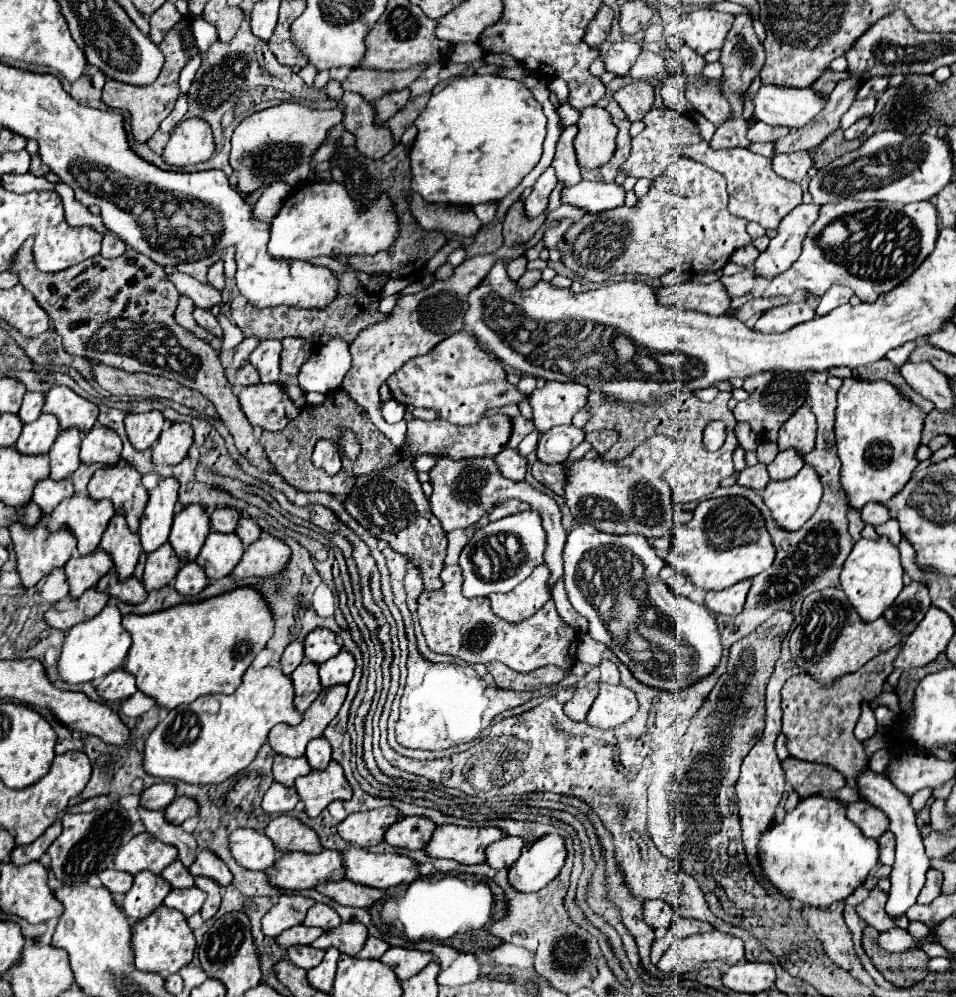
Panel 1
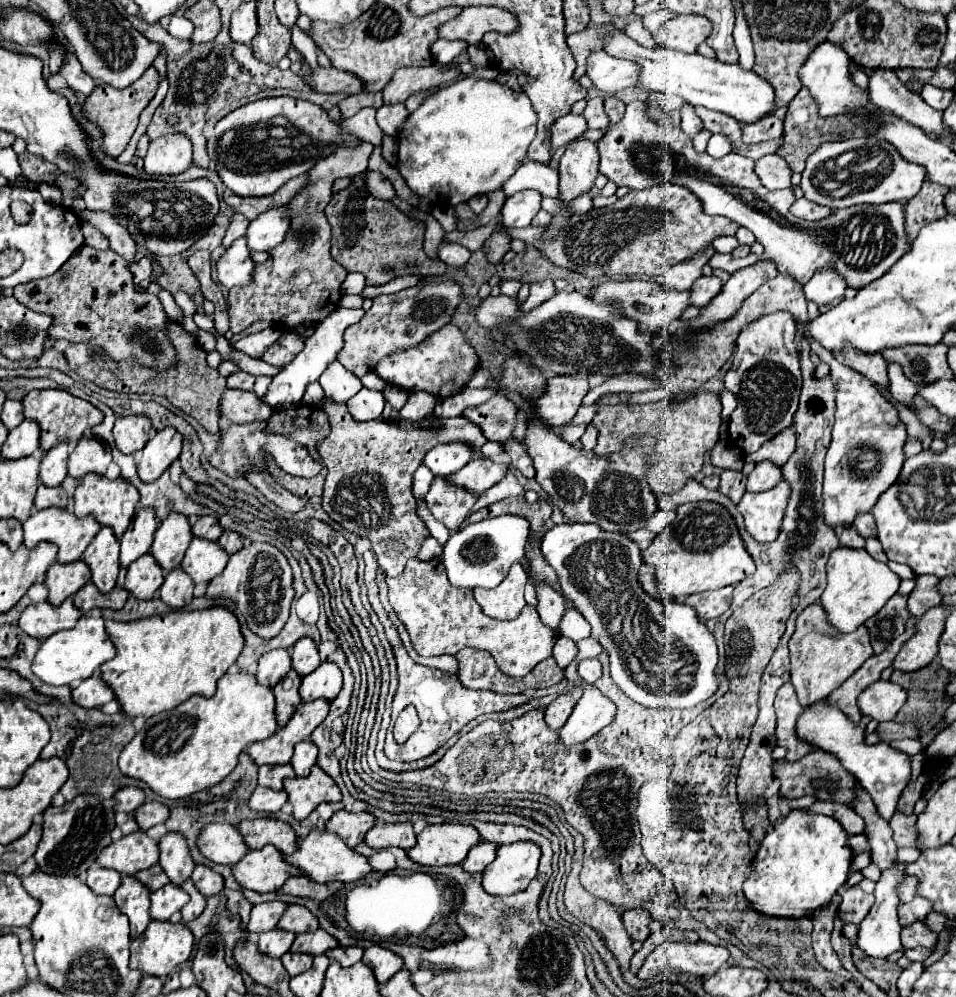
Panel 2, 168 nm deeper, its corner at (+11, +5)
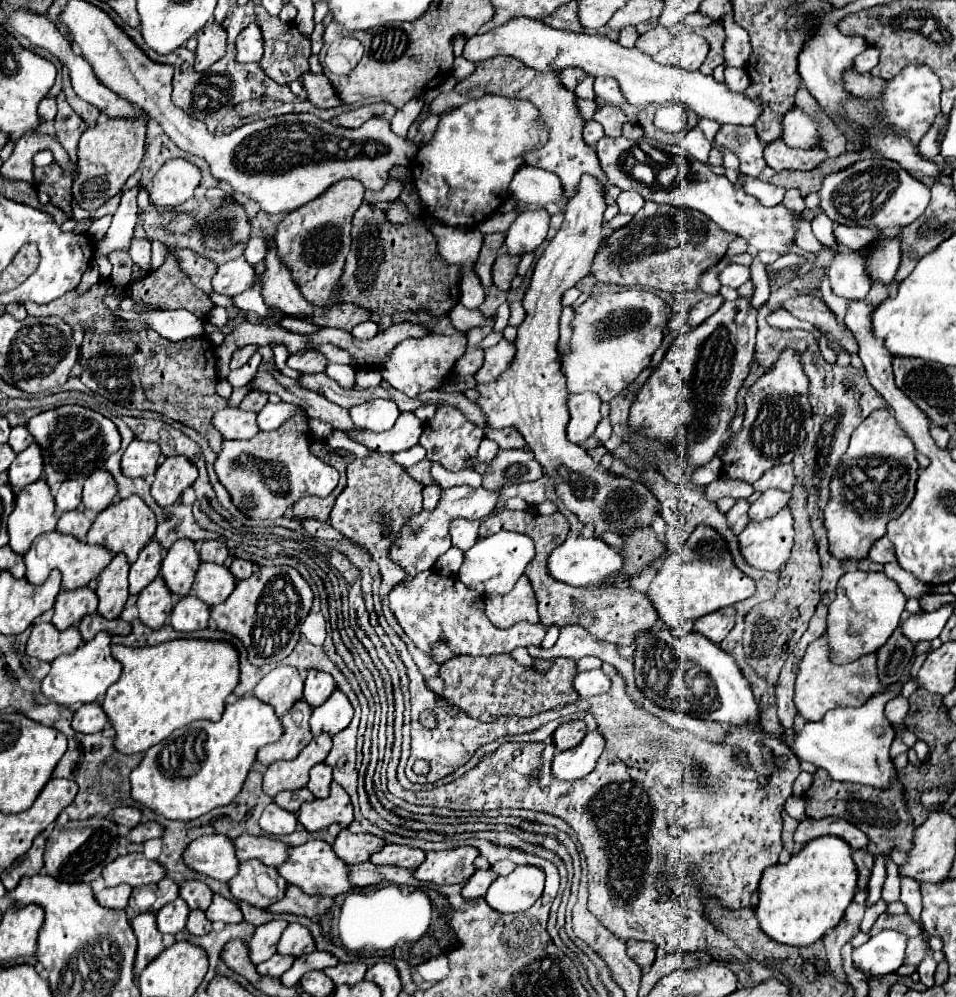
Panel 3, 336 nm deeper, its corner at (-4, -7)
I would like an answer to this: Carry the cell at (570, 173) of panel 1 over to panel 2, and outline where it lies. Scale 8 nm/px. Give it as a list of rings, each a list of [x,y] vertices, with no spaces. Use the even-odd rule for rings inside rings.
[[[568,113],[556,119],[552,125],[552,139],[550,139],[552,151],[556,151],[558,147],[564,147],[574,137],[580,137],[584,131],[586,131],[586,119],[582,115]]]

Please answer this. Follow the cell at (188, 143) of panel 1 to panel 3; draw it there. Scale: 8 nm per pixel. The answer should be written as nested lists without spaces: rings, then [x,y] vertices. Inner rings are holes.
[[[185,159],[167,161],[153,177],[149,201],[155,207],[177,207],[193,197],[201,173]]]

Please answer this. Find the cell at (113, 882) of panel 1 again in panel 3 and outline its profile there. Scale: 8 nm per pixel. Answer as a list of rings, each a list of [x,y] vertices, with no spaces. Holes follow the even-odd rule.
[[[111,887],[95,893],[97,903],[107,909],[125,909],[129,897],[131,897],[131,887]]]

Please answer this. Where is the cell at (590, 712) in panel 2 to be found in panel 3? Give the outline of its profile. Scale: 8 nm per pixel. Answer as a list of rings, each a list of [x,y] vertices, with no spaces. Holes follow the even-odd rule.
[[[597,731],[587,733],[579,747],[573,747],[565,753],[555,753],[551,763],[551,775],[561,781],[575,781],[587,777],[587,773],[595,769],[595,763],[603,753],[603,747],[605,741]]]

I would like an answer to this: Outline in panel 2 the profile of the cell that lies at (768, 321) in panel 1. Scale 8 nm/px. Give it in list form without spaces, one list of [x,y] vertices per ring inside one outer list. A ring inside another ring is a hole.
[[[774,311],[748,323],[736,341],[734,361],[724,377],[728,391],[736,395],[738,407],[730,415],[730,441],[746,455],[788,427],[798,409],[802,373],[794,347],[796,321],[788,311]]]

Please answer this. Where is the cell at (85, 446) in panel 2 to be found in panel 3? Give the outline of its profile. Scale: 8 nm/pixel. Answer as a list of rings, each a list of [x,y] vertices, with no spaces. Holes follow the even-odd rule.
[[[105,469],[91,473],[83,485],[83,505],[93,513],[101,513],[115,501],[117,487]]]

